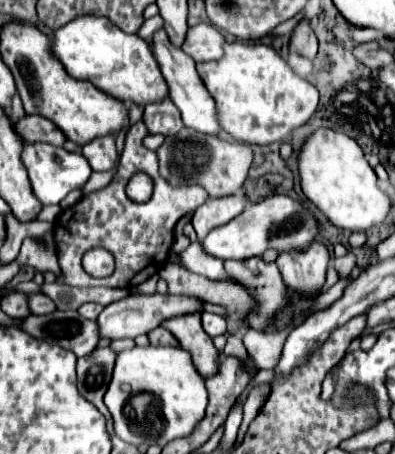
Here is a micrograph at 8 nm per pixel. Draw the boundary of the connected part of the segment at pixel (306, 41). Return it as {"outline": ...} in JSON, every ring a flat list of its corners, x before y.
{"outline":[[304,19,292,33,292,39,290,39,290,51,292,53,298,53,310,61,314,61,316,53,318,53,318,39,314,35,314,31,310,29,308,21]]}

